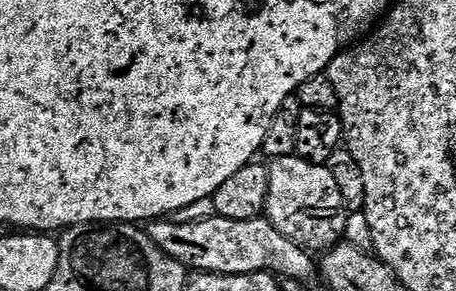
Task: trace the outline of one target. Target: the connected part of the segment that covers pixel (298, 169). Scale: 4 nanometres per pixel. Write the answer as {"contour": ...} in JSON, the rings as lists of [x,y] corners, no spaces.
{"contour":[[[295,154],[272,160],[268,169],[269,192],[265,202],[265,215],[275,225],[275,229],[283,233],[283,237],[291,237],[291,241],[306,249],[336,247],[345,239],[345,226],[350,212],[328,166],[300,159]]]}

